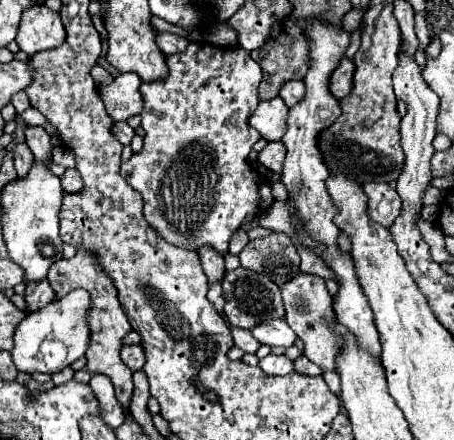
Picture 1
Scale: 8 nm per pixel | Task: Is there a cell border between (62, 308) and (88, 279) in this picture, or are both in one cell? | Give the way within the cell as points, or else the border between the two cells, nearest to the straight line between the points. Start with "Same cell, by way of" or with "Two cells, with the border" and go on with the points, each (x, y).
Two cells, with the border (56, 299), (63, 298), (67, 293), (78, 288), (86, 289), (91, 294), (92, 307), (88, 314), (91, 334), (89, 348), (85, 356)

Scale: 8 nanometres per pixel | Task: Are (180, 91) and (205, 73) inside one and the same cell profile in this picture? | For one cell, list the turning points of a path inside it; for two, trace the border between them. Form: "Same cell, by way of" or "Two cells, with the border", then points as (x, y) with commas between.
Same cell, by way of (187, 91)

